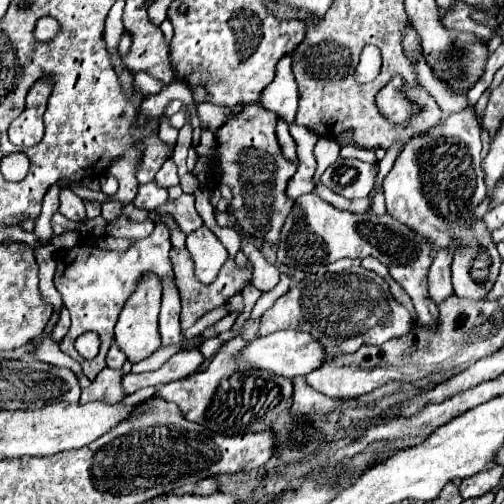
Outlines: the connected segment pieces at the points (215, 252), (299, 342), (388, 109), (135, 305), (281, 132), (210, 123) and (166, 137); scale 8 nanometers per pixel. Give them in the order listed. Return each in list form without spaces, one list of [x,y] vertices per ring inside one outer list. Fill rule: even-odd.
[[[202,226],[196,232],[188,234],[186,248],[192,256],[196,278],[204,284],[212,284],[218,276],[218,270],[228,258],[224,244],[206,226]]]
[[[280,330],[268,336],[260,336],[252,342],[248,342],[238,354],[238,360],[258,368],[258,370],[268,370],[272,374],[280,374],[284,378],[294,378],[294,376],[304,376],[308,372],[312,372],[314,368],[318,368],[322,362],[326,362],[324,350],[322,346],[306,332],[298,332],[298,330]]]
[[[400,76],[392,78],[392,84],[400,84],[400,96],[394,98],[394,92],[396,92],[396,90],[384,86],[384,88],[376,94],[376,106],[378,106],[380,114],[384,114],[384,118],[388,118],[392,124],[406,124],[410,118],[418,116],[418,114],[422,112],[422,108],[404,94],[406,88],[404,88]]]
[[[148,274],[140,280],[136,292],[128,298],[118,324],[116,324],[116,344],[120,350],[128,356],[132,364],[152,356],[160,348],[160,334],[158,334],[158,310],[160,310],[160,298],[162,298],[162,284],[156,276]]]
[[[278,120],[276,136],[278,136],[278,142],[280,142],[280,148],[282,148],[284,158],[298,166],[298,164],[300,164],[300,160],[298,160],[298,156],[296,156],[296,142],[294,142],[294,138],[290,136],[288,126],[286,126],[286,122],[284,122],[284,120]]]
[[[198,104],[196,106],[196,114],[198,114],[198,118],[200,118],[200,124],[202,124],[202,130],[216,130],[218,126],[222,126],[226,120],[228,120],[228,116],[232,114],[232,112],[236,112],[238,108],[234,108],[234,110],[226,110],[226,108],[220,108],[220,106],[214,106],[214,104]]]
[[[162,118],[162,122],[160,122],[160,128],[158,128],[160,132],[158,132],[158,136],[160,136],[160,140],[166,144],[166,146],[174,146],[176,144],[176,138],[178,138],[178,130],[176,128],[172,128],[170,124],[168,124],[168,118]]]

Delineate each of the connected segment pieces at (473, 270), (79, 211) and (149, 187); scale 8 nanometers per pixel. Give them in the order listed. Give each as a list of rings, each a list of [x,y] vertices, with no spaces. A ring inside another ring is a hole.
[[[468,106],[458,114],[446,116],[444,122],[432,128],[430,132],[412,138],[406,144],[406,152],[398,154],[392,170],[384,178],[386,212],[392,218],[408,226],[412,232],[420,234],[434,250],[452,248],[452,244],[458,244],[452,260],[452,284],[454,284],[456,296],[472,298],[472,300],[482,298],[492,288],[500,270],[500,260],[502,260],[496,250],[496,244],[492,242],[492,236],[488,234],[488,228],[484,226],[484,220],[476,218],[476,206],[480,206],[480,202],[488,194],[488,188],[484,184],[484,172],[480,168],[480,162],[482,162],[480,152],[482,152],[480,126],[472,106]]]
[[[70,188],[60,190],[60,214],[64,214],[70,220],[84,220],[86,210],[84,210],[84,200],[76,196]]]
[[[148,182],[138,188],[138,194],[134,198],[134,206],[144,208],[144,210],[156,210],[166,200],[168,200],[168,192],[160,186],[156,186],[156,182]]]

